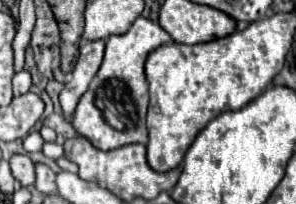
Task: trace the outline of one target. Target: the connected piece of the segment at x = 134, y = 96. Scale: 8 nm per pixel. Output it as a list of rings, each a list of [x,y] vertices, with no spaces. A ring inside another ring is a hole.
[[[139,16],[131,30],[121,36],[111,36],[105,44],[105,58],[95,74],[89,90],[81,96],[75,116],[73,128],[91,140],[95,148],[113,150],[125,144],[147,144],[147,128],[145,128],[145,112],[149,104],[149,90],[145,80],[145,60],[147,56],[167,44],[171,36],[157,24],[143,16]]]

